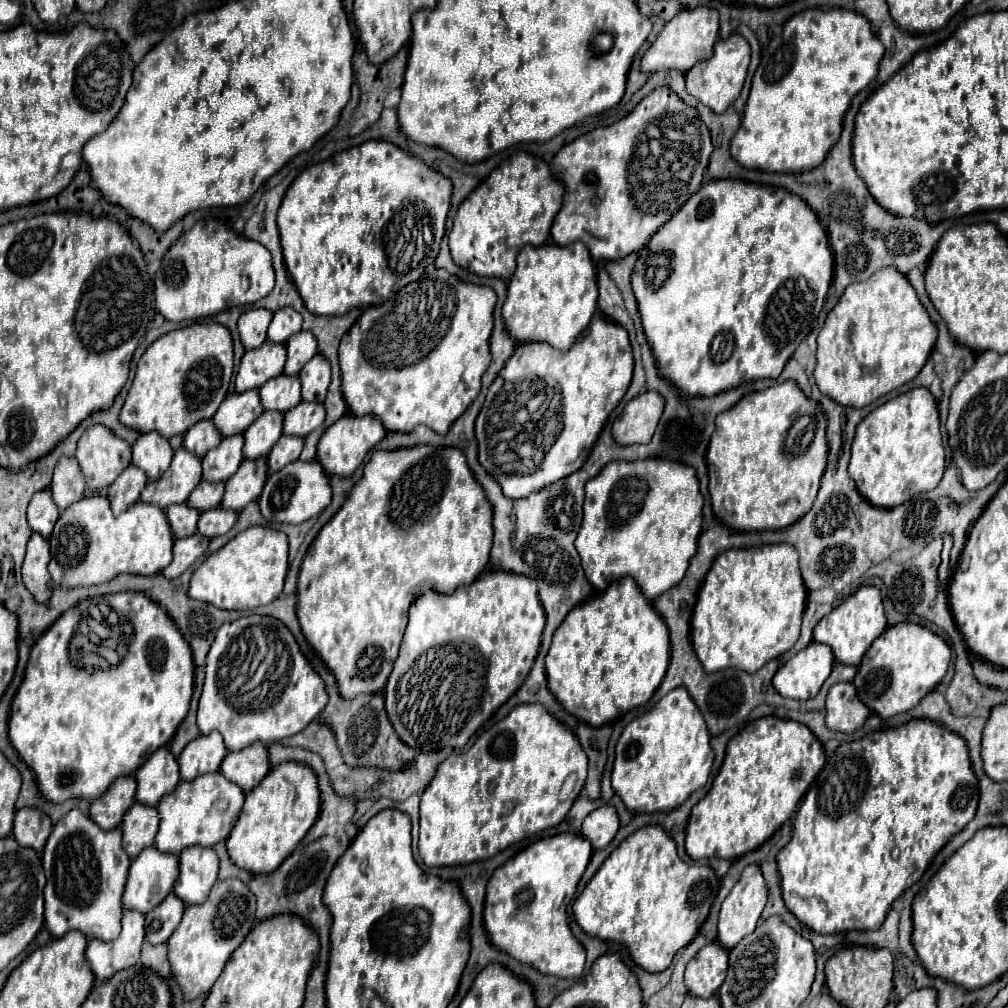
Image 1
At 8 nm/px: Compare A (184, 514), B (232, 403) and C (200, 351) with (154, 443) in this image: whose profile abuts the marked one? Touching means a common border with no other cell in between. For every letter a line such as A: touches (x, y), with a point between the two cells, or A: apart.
A: apart
B: apart
C: touches (155, 431)

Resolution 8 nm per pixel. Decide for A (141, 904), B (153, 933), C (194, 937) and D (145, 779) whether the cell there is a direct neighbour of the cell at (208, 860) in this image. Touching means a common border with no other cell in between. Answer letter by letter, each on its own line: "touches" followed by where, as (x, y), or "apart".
A: touches (178, 873)
B: touches (179, 897)
C: touches (204, 898)
D: apart

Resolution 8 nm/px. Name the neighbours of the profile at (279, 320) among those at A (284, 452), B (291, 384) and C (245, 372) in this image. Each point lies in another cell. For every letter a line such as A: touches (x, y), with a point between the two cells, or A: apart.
A: apart
B: apart
C: touches (274, 342)

